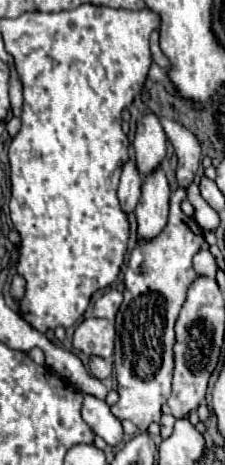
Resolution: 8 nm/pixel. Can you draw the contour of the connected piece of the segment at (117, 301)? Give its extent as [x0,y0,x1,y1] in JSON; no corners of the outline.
[93,290,123,320]

